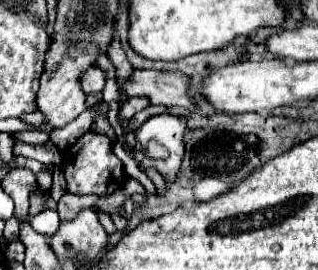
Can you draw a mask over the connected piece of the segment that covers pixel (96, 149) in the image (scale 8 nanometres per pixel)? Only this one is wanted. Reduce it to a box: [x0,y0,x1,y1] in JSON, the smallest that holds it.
[63,131,127,195]

